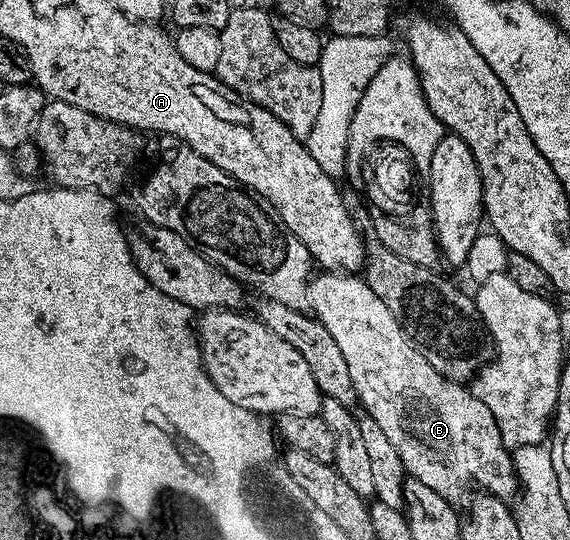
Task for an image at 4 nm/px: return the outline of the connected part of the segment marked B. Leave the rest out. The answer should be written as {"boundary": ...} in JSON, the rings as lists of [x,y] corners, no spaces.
{"boundary":[[[323,271],[310,282],[310,308],[313,315],[336,338],[336,346],[348,362],[348,374],[352,374],[352,386],[359,405],[363,404],[365,415],[371,416],[384,430],[388,442],[396,446],[405,475],[432,486],[436,494],[455,498],[469,484],[479,484],[483,493],[510,498],[519,491],[518,474],[514,471],[511,449],[502,442],[502,435],[492,418],[492,410],[474,396],[465,383],[444,378],[434,369],[432,362],[414,345],[409,334],[392,318],[392,310],[372,294],[365,279],[358,274]]]}

